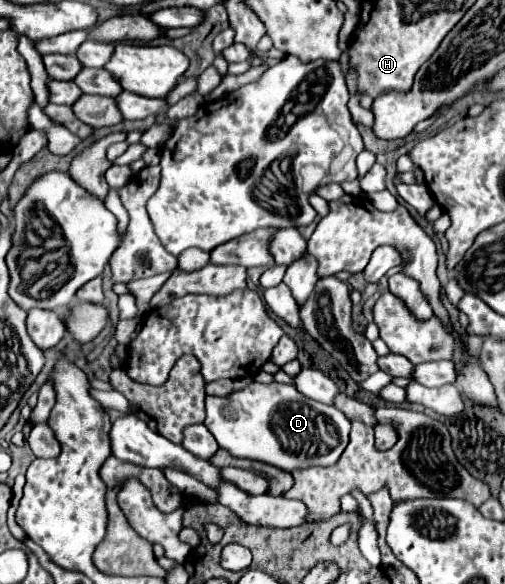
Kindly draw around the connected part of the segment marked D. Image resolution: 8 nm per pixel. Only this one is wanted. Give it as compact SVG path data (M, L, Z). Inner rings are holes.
M257 383L227 397L207 397L205 427L213 433L219 447L235 457L295 471L303 467L331 467L339 461L349 443L351 421L333 405L305 399L293 383Z

